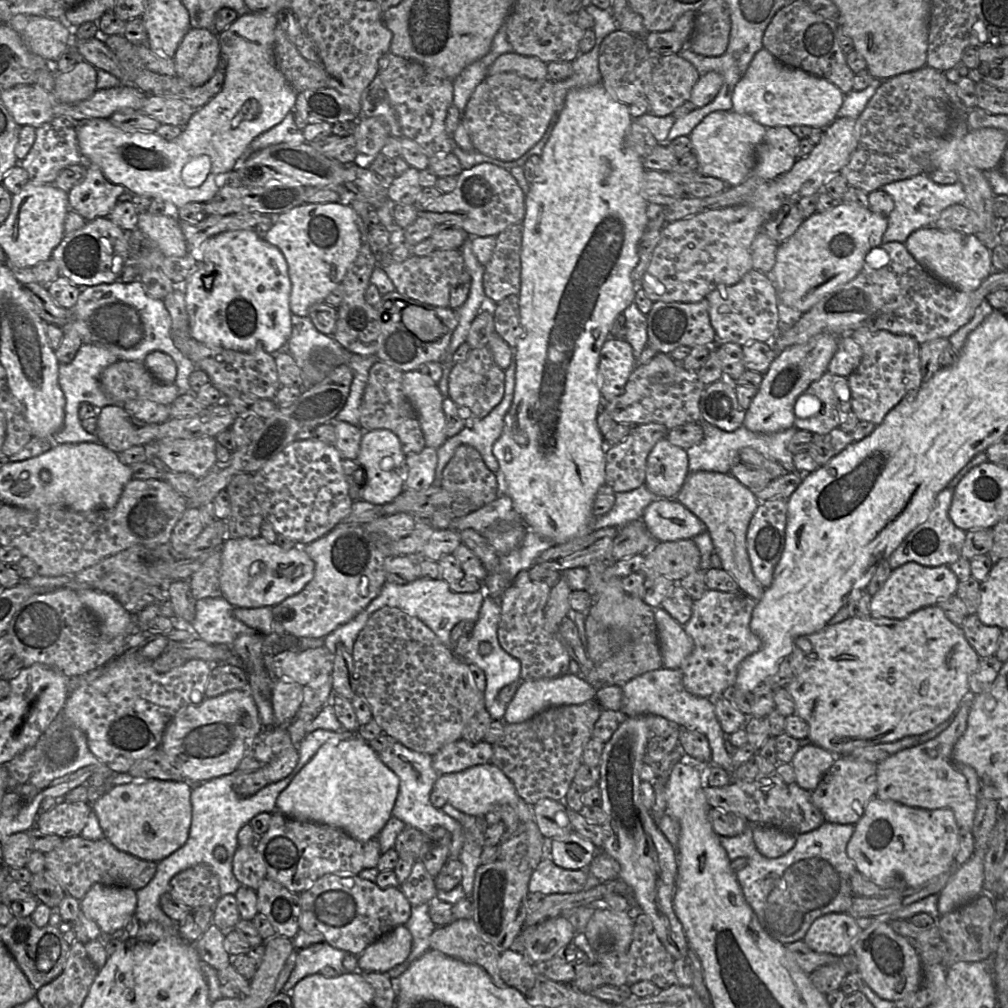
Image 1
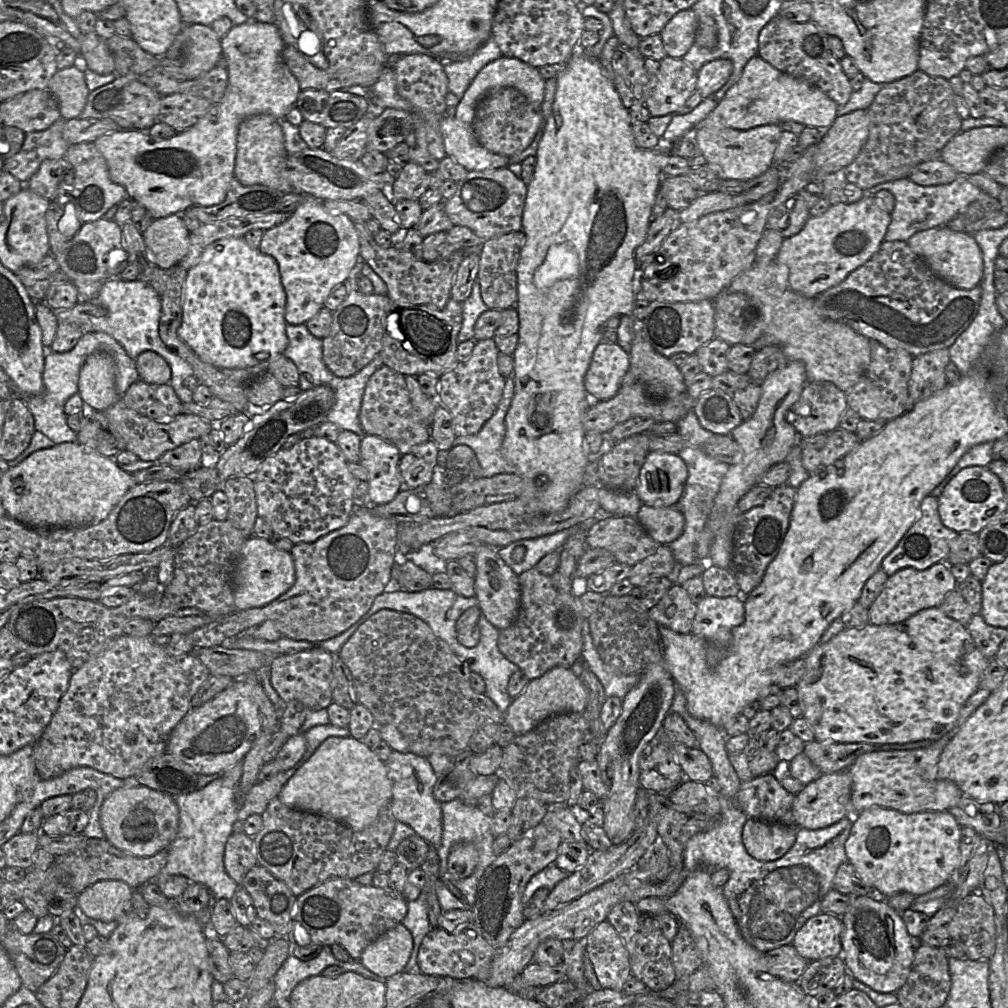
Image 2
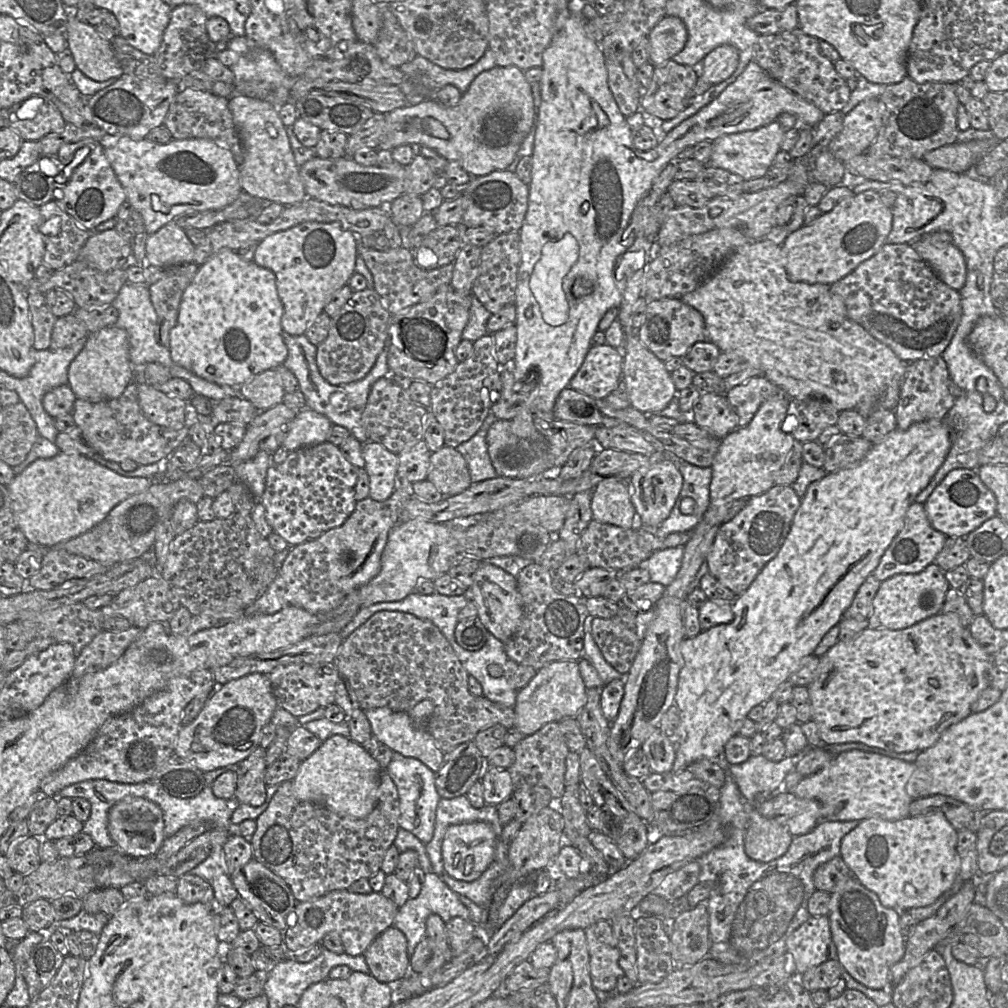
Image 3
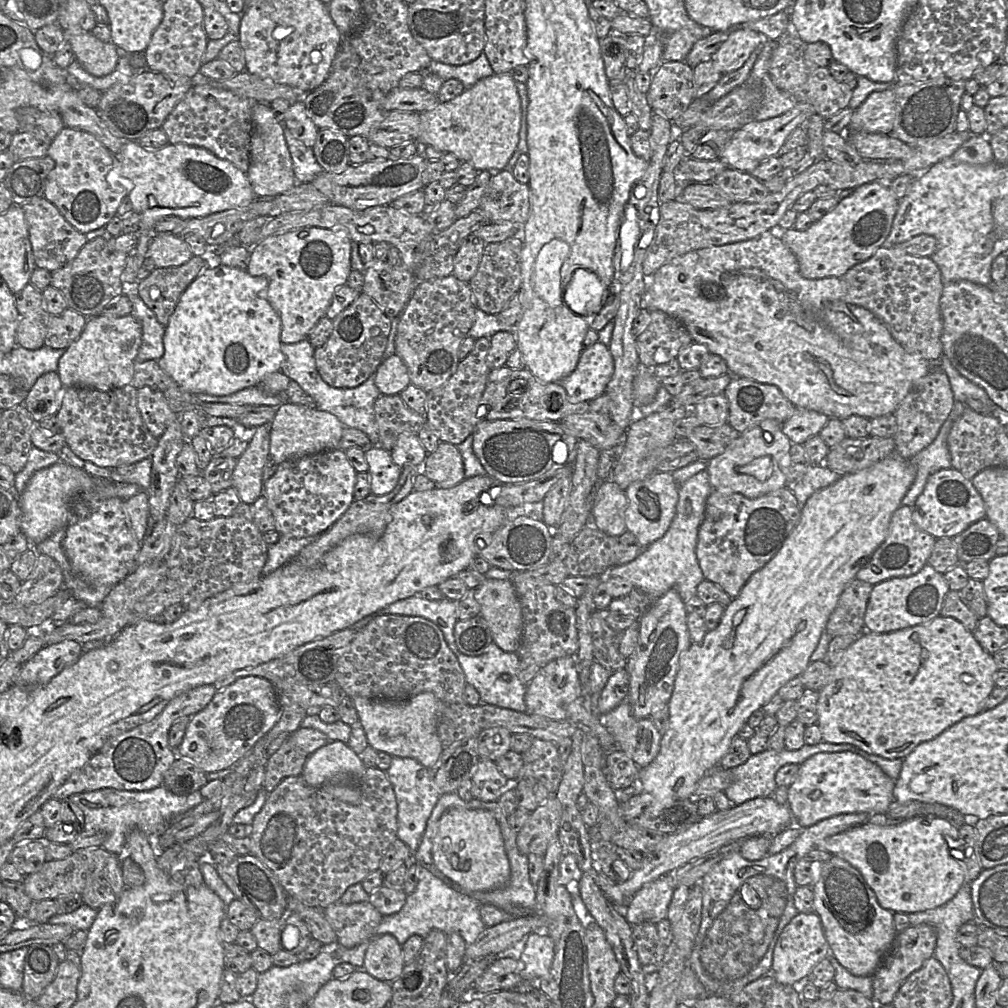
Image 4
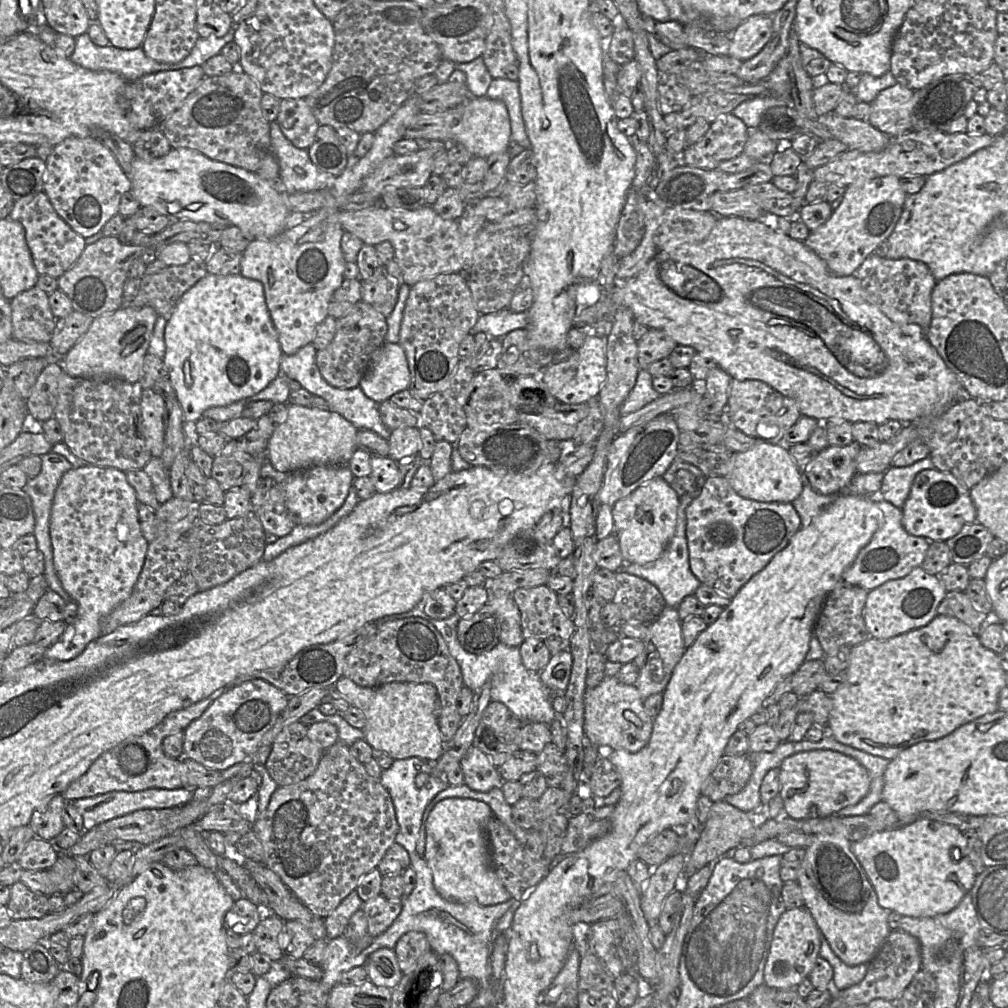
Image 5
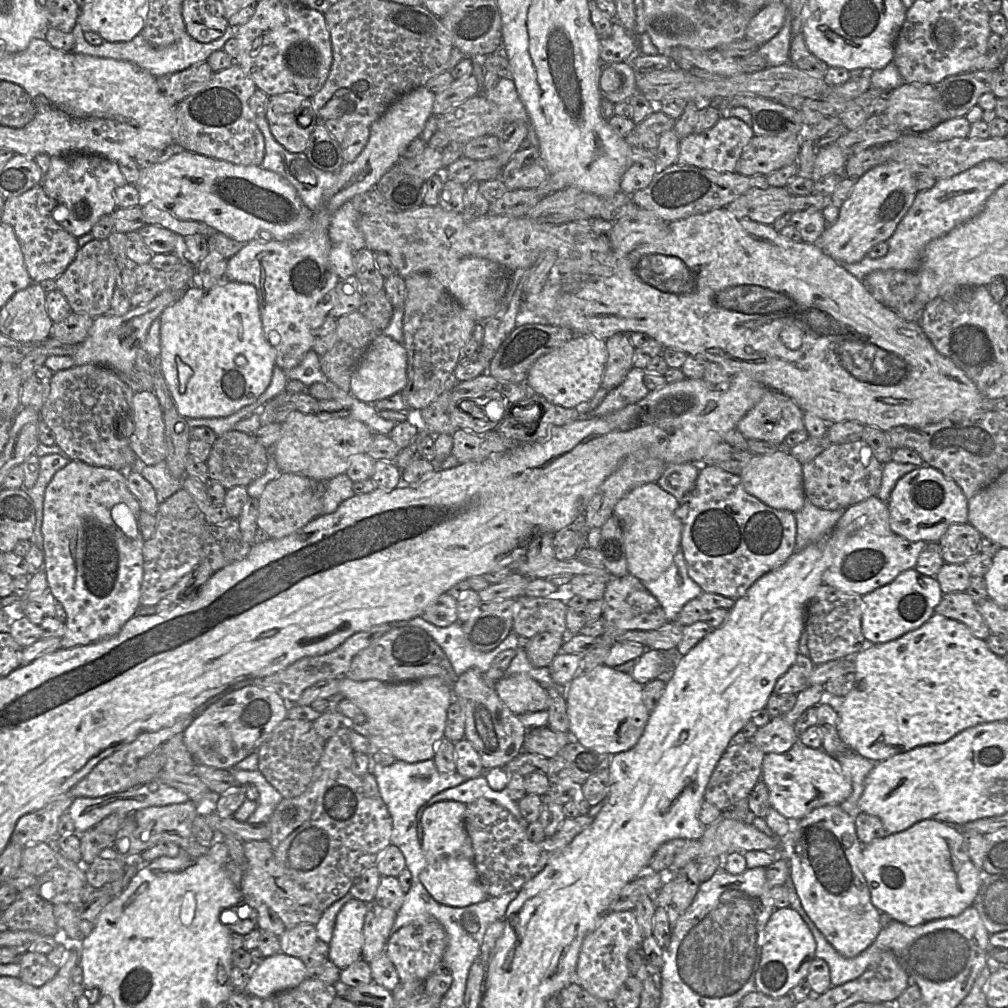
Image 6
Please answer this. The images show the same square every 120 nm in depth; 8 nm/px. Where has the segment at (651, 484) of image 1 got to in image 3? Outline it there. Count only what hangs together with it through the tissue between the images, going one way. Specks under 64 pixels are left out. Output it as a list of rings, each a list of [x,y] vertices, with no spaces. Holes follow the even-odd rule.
[[[666,459],[635,471],[628,480],[631,502],[642,527],[658,528],[670,515],[683,484],[683,476],[673,459]]]

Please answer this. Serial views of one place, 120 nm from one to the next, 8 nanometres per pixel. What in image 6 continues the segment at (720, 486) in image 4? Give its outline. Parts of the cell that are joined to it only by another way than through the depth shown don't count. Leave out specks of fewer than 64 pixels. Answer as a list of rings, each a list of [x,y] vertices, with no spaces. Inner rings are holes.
[[[788,451],[754,454],[739,475],[746,492],[772,508],[795,513],[804,506],[802,464]]]

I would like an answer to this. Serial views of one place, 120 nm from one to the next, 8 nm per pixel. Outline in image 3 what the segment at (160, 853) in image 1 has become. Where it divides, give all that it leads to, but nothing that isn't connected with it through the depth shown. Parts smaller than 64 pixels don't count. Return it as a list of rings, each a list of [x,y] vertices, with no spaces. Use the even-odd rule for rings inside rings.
[[[125,798],[108,813],[108,831],[116,848],[134,858],[154,856],[165,840],[162,809],[144,798]]]

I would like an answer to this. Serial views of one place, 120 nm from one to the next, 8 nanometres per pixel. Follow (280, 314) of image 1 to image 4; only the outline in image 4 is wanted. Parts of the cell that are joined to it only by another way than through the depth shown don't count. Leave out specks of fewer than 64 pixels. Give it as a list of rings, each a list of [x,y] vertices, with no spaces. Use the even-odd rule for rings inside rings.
[[[223,264],[206,267],[181,294],[171,314],[163,335],[164,354],[157,360],[159,367],[167,373],[178,386],[191,394],[206,393],[215,396],[229,395],[247,387],[258,385],[267,374],[280,371],[284,355],[281,351],[281,319],[268,301],[269,281],[264,276],[252,276],[245,269],[229,267]]]

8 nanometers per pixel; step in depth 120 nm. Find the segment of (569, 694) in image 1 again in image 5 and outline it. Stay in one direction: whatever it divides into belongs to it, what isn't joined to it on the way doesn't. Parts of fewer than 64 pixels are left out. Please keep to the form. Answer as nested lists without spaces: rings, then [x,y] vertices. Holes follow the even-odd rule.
[[[564,650],[552,655],[550,661],[540,672],[540,679],[553,695],[564,695],[572,668],[572,654]]]

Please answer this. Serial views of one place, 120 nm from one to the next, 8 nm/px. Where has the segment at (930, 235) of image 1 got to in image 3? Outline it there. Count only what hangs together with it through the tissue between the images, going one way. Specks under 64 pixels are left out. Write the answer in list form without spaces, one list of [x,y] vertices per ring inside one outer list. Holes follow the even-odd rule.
[[[922,239],[914,241],[912,246],[945,284],[957,291],[963,288],[967,266],[964,255],[958,247],[951,243],[938,248]]]

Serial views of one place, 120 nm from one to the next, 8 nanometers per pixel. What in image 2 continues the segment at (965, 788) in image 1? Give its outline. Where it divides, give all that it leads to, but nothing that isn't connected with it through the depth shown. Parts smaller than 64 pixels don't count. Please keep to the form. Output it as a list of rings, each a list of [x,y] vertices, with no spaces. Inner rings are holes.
[[[979,687],[962,706],[955,727],[927,748],[875,751],[859,756],[848,768],[852,779],[851,804],[854,812],[860,813],[872,806],[879,806],[913,814],[948,811],[956,806],[963,794],[954,782],[937,779],[938,761],[945,746],[990,694],[989,690]]]

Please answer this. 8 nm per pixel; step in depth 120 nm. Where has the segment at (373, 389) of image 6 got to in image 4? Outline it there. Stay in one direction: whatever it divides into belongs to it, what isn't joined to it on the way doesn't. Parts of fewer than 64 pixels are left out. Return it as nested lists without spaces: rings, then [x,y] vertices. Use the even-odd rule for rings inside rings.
[[[397,354],[382,360],[374,373],[374,381],[381,395],[399,394],[410,384],[407,367]]]

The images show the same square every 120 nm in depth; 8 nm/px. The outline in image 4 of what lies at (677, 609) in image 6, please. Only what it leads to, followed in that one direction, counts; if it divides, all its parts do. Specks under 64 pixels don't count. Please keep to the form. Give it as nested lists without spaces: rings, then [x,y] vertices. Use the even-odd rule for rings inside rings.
[[[707,470],[697,473],[679,485],[676,514],[666,534],[645,548],[632,561],[614,566],[599,577],[621,577],[630,581],[635,588],[643,590],[651,599],[661,597],[670,589],[676,590],[684,603],[696,595],[697,586],[704,579],[696,557],[698,530],[704,519],[707,498],[712,490]]]

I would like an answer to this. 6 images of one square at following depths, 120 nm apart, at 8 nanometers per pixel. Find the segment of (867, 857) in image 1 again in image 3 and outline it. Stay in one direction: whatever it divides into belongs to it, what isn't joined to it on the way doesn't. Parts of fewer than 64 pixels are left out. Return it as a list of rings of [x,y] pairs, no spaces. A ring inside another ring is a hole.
[[[942,814],[906,817],[897,821],[879,818],[862,820],[846,834],[840,846],[840,857],[853,871],[856,879],[874,892],[880,903],[897,911],[933,904],[953,885],[959,872],[957,831]]]

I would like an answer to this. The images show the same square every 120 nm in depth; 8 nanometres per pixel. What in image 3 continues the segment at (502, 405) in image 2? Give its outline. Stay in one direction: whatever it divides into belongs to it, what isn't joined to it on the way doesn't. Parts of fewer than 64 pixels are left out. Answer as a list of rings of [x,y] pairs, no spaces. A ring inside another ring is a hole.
[[[489,412],[478,431],[455,448],[467,464],[472,484],[497,476],[488,454],[486,442],[487,431],[496,420],[498,419],[495,415]]]

